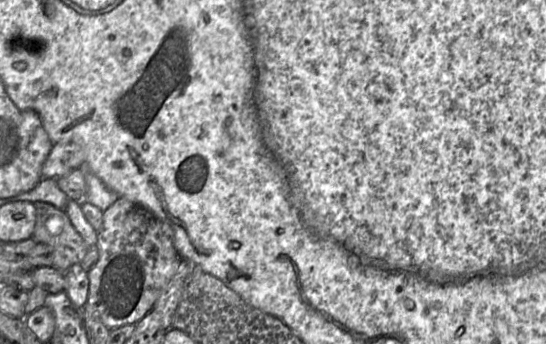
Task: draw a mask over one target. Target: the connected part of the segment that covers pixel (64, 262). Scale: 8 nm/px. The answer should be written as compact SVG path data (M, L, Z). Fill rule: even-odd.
M41 201L34 202L34 205L36 208L36 224L32 238L36 242L48 244L53 248L52 267L65 274L70 267L83 261L90 246L74 228L63 209Z

